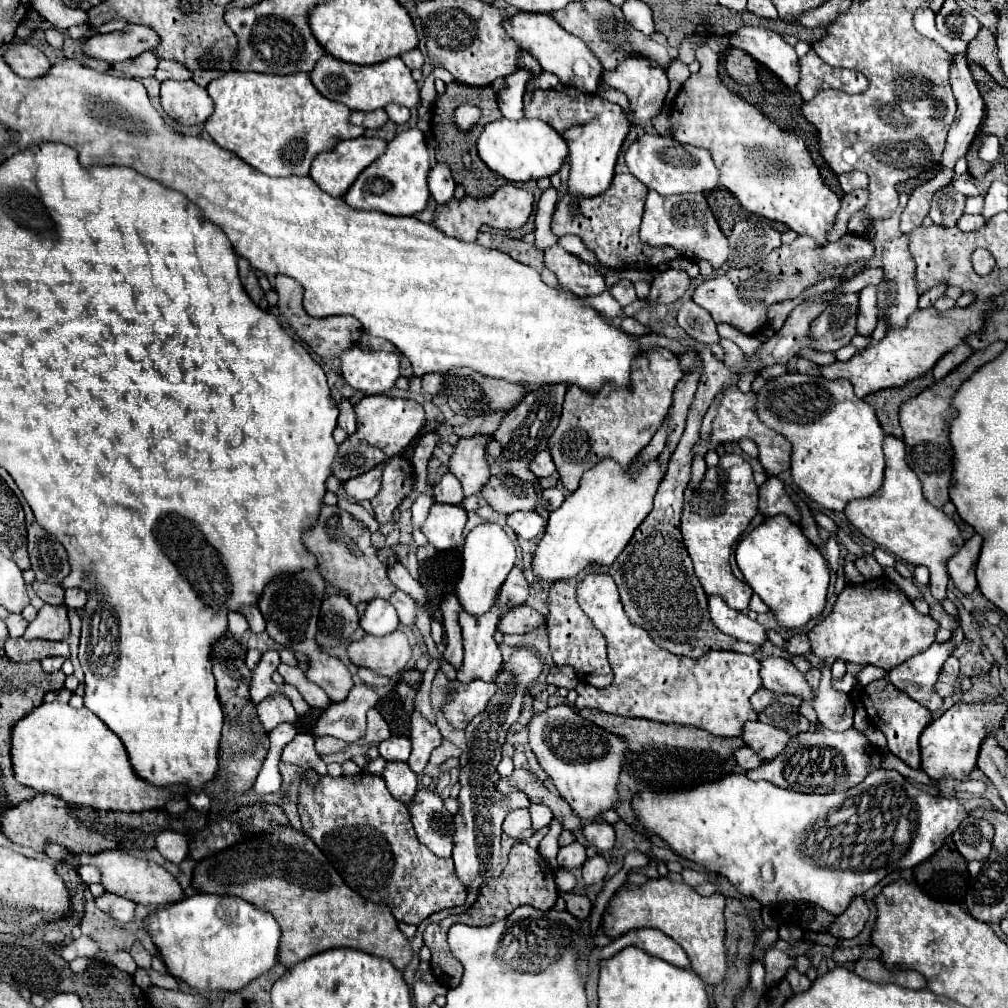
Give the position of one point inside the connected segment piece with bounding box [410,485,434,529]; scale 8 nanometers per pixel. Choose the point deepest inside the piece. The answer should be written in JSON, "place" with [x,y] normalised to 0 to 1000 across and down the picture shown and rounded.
{"place":[419,501]}

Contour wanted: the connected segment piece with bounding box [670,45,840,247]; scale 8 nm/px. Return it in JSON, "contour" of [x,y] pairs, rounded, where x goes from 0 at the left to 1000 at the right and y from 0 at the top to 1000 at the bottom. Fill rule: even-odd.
{"contour":[[[698,45],[690,51],[690,59],[694,61],[694,70],[685,74],[669,98],[665,114],[669,138],[702,148],[714,168],[716,184],[742,209],[764,219],[774,219],[792,233],[804,233],[812,245],[817,243],[821,239],[819,229],[833,207],[833,197],[817,184],[798,140],[776,130],[750,106],[716,84],[710,70],[714,53]]]}

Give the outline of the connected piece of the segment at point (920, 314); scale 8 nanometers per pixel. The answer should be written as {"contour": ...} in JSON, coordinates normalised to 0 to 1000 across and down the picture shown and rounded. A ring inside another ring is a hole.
{"contour":[[[966,299],[960,305],[944,305],[938,311],[929,311],[929,307],[909,309],[897,326],[883,326],[881,332],[867,344],[861,344],[855,352],[847,352],[843,358],[829,358],[821,364],[815,364],[815,372],[819,376],[841,376],[847,382],[851,394],[859,394],[861,390],[881,386],[881,384],[897,384],[899,380],[919,372],[925,364],[950,342],[956,342],[956,336],[976,324],[976,316],[982,309],[986,309],[986,301],[982,299]]]}

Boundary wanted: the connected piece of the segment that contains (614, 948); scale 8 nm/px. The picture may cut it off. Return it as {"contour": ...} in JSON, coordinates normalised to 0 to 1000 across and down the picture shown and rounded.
{"contour":[[[631,922],[631,924],[625,924],[617,930],[613,930],[611,934],[607,934],[605,938],[601,938],[595,941],[588,941],[585,945],[583,952],[583,963],[589,959],[589,955],[593,951],[605,951],[611,947],[613,943],[617,943],[619,939],[633,939],[649,949],[655,949],[667,957],[673,957],[673,959],[685,959],[685,953],[679,945],[679,941],[667,932],[663,930],[661,926],[657,924],[651,924],[651,922]]]}

